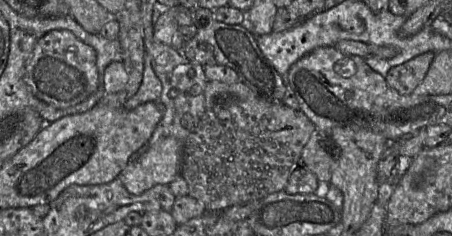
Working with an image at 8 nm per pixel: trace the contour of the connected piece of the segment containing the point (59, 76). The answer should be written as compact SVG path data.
M52 30L36 42L26 64L24 81L39 100L58 109L74 106L87 99L100 85L96 52L71 31Z

